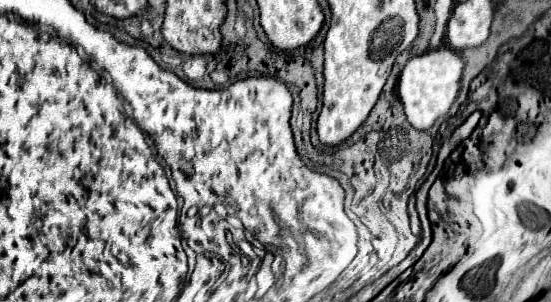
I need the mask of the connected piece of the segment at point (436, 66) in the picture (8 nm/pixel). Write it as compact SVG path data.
M437 48L421 56L413 56L405 64L397 84L397 96L403 104L407 122L417 130L429 130L433 122L439 116L447 114L451 104L455 102L461 84L461 74L463 74L463 58L459 52L451 48Z

